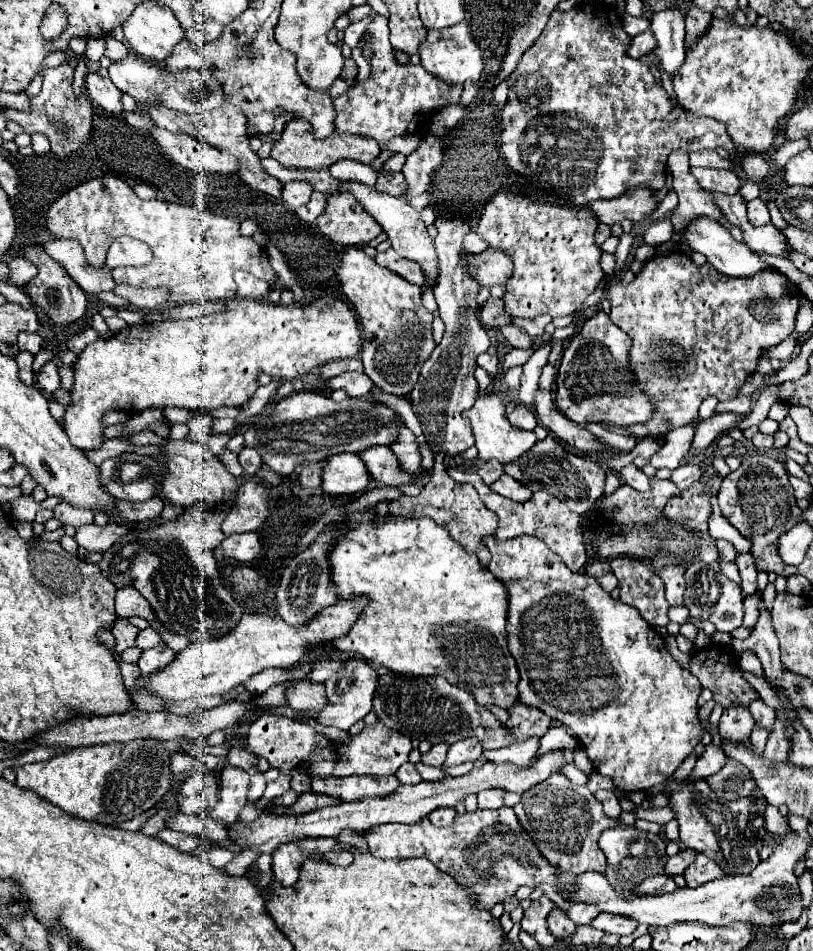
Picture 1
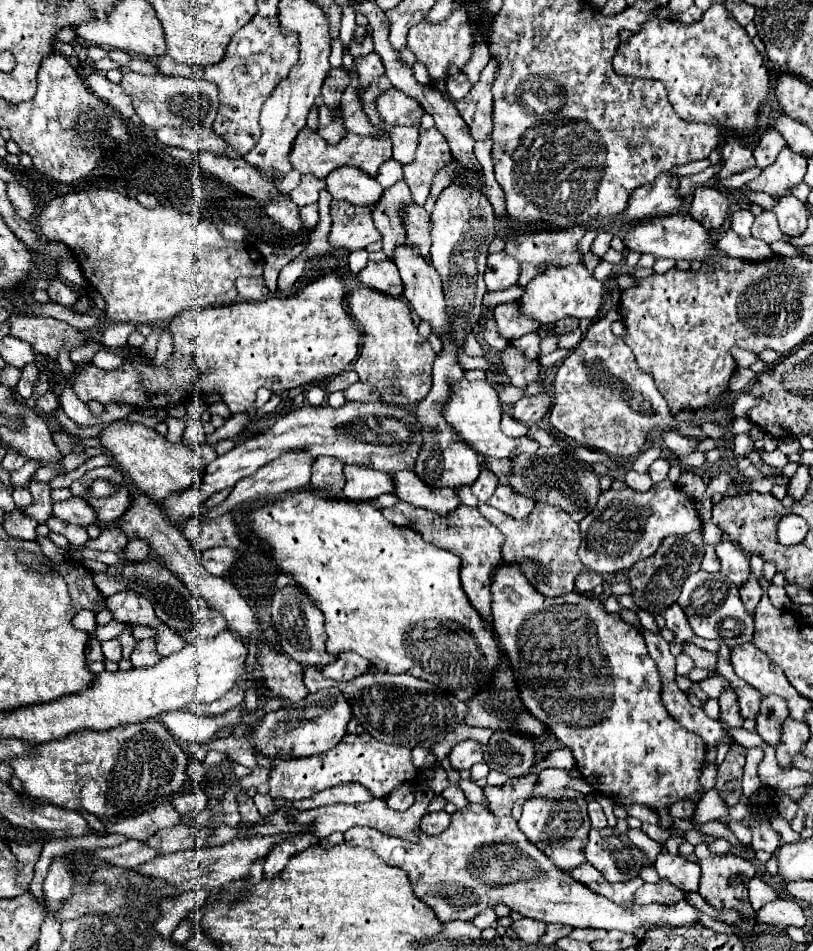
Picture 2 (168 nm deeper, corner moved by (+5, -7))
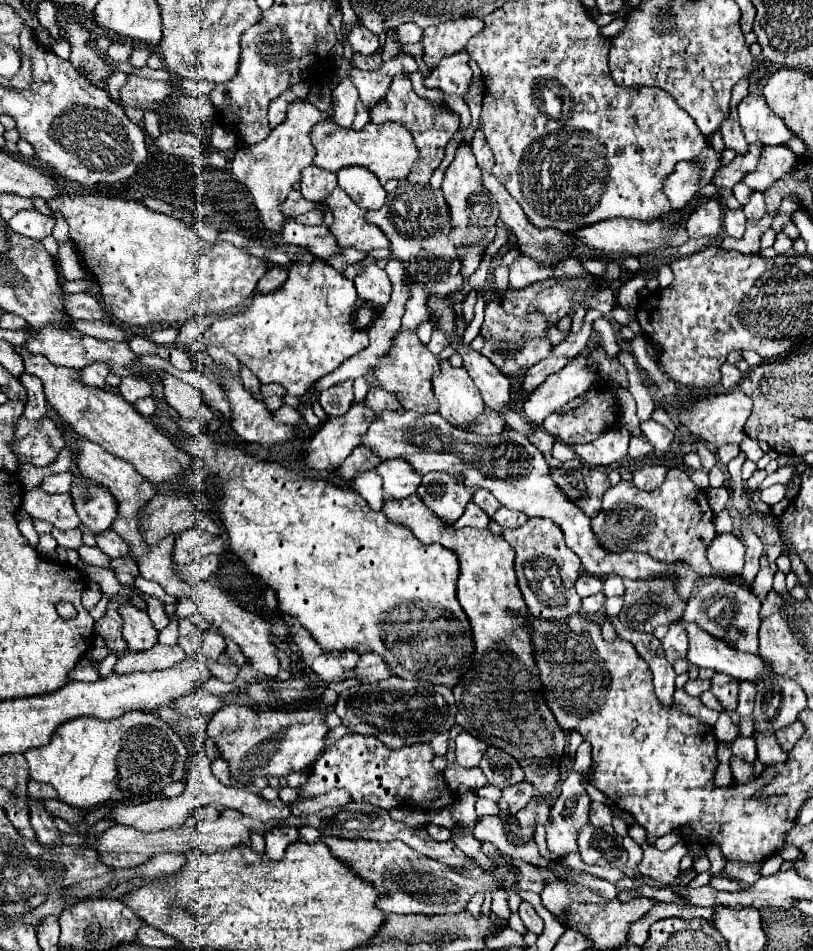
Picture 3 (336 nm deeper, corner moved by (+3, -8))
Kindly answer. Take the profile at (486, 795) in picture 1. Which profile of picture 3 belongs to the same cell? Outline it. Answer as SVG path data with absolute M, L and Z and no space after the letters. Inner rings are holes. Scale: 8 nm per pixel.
M522 781L518 785L508 785L502 789L502 793L504 793L504 799L510 807L510 815L516 815L536 795L534 787L528 781Z

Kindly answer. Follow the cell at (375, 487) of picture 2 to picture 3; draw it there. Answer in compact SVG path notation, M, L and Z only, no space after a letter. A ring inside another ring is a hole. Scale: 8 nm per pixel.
M388 459L376 467L376 473L382 477L384 497L386 499L404 499L416 493L422 477L410 469L410 465L402 459Z

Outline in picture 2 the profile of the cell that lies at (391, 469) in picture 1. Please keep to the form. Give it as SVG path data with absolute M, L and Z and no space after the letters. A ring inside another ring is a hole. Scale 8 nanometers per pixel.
M402 470L392 472L396 480L396 494L400 500L414 504L416 508L424 508L436 512L440 516L448 516L462 502L452 488L428 488L414 472Z

